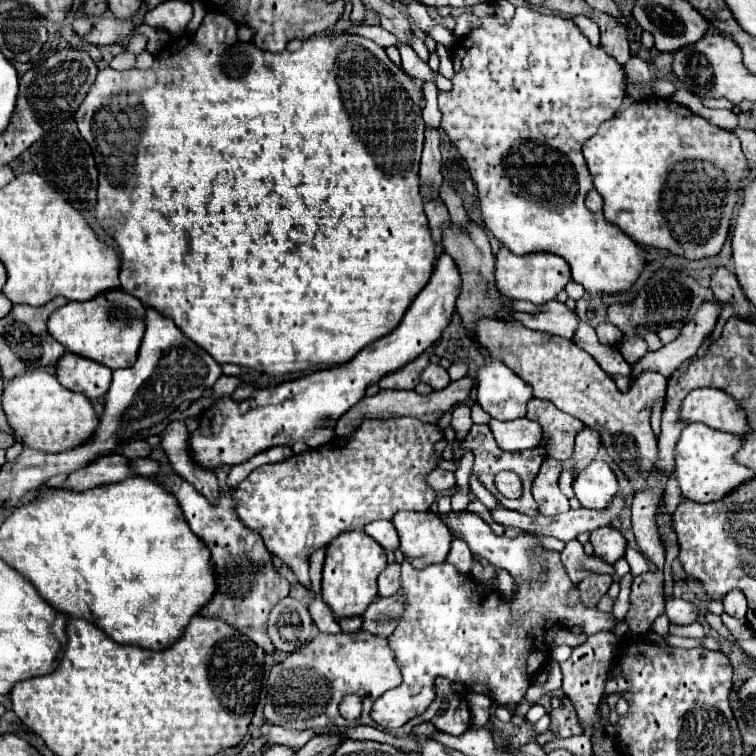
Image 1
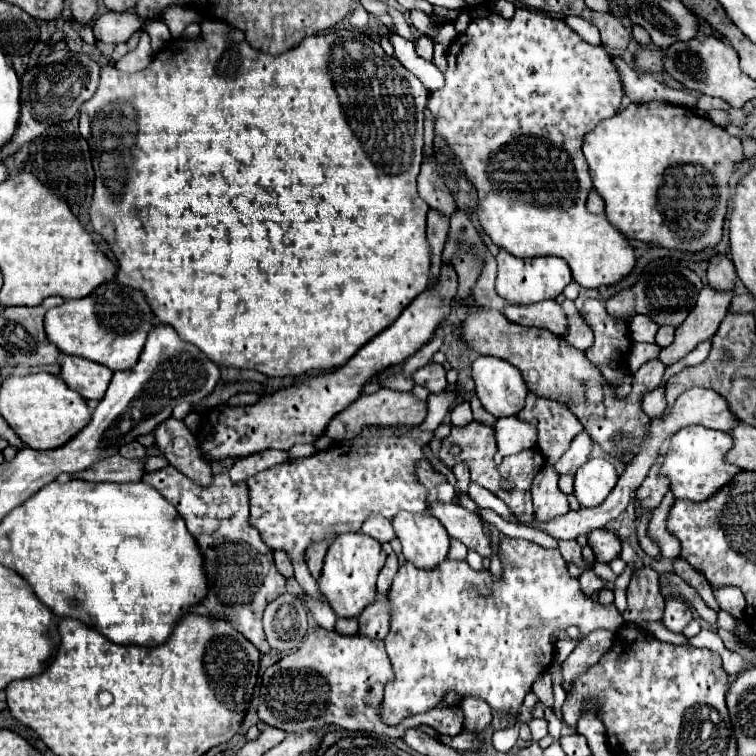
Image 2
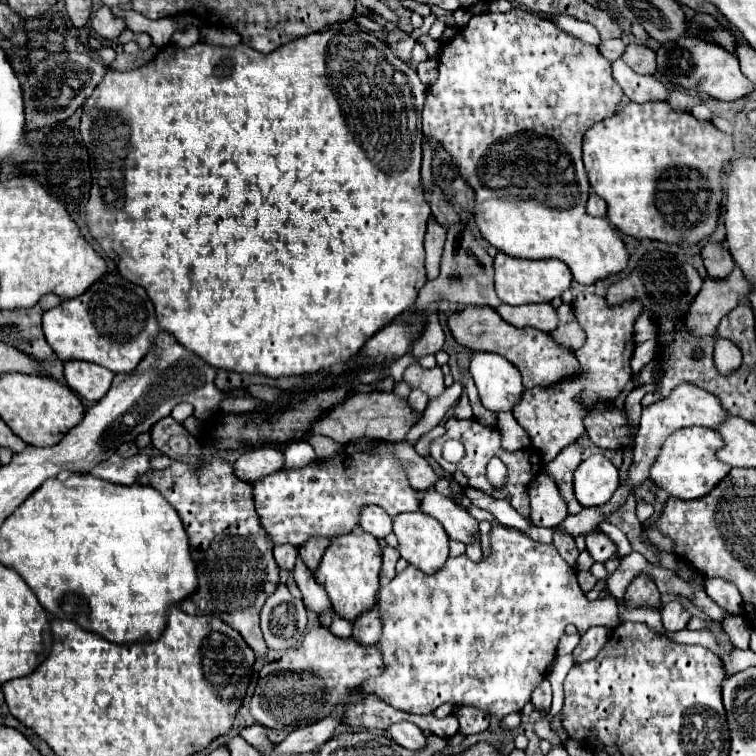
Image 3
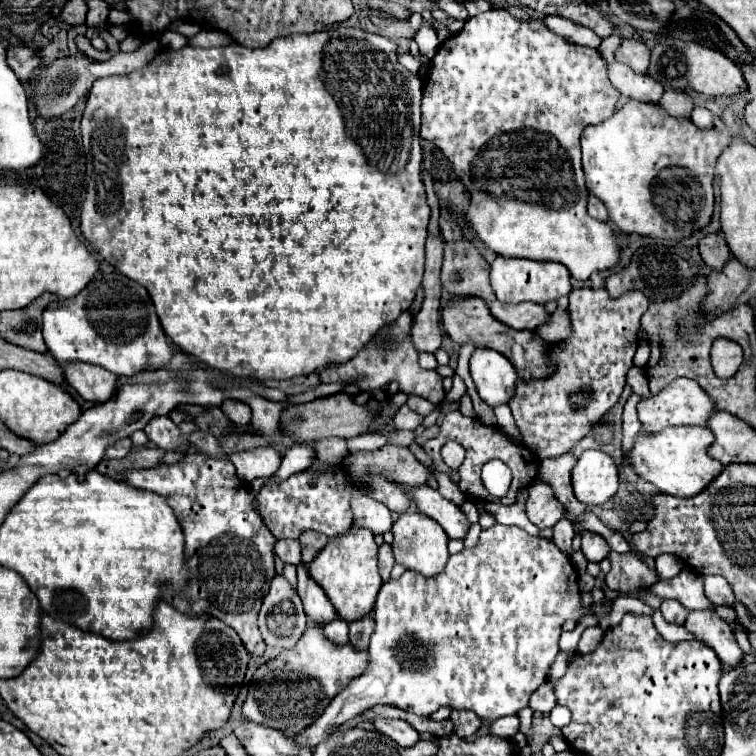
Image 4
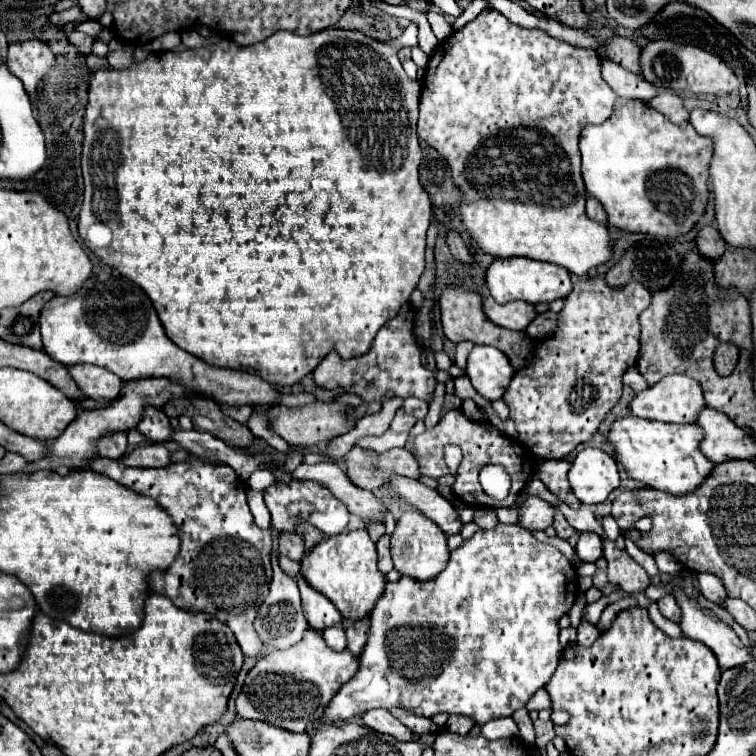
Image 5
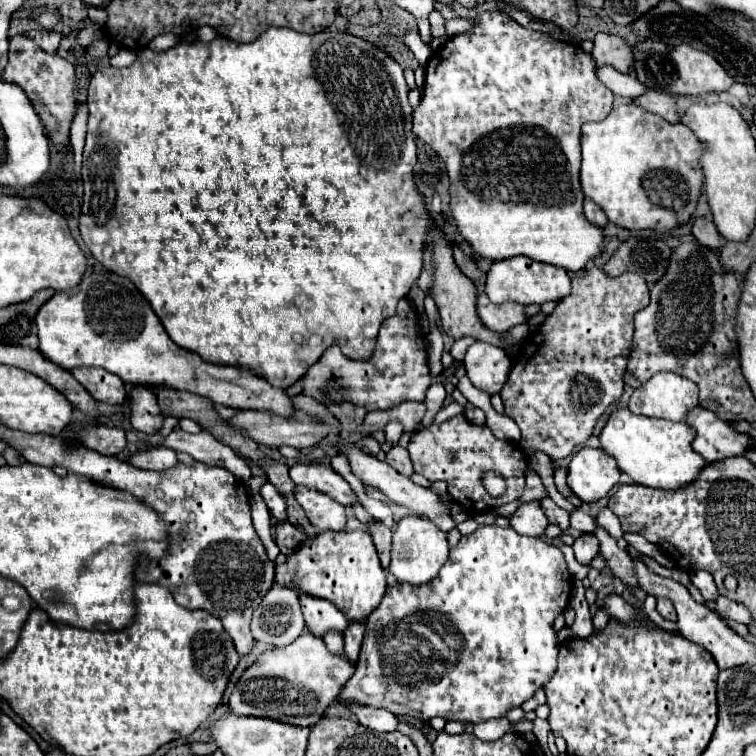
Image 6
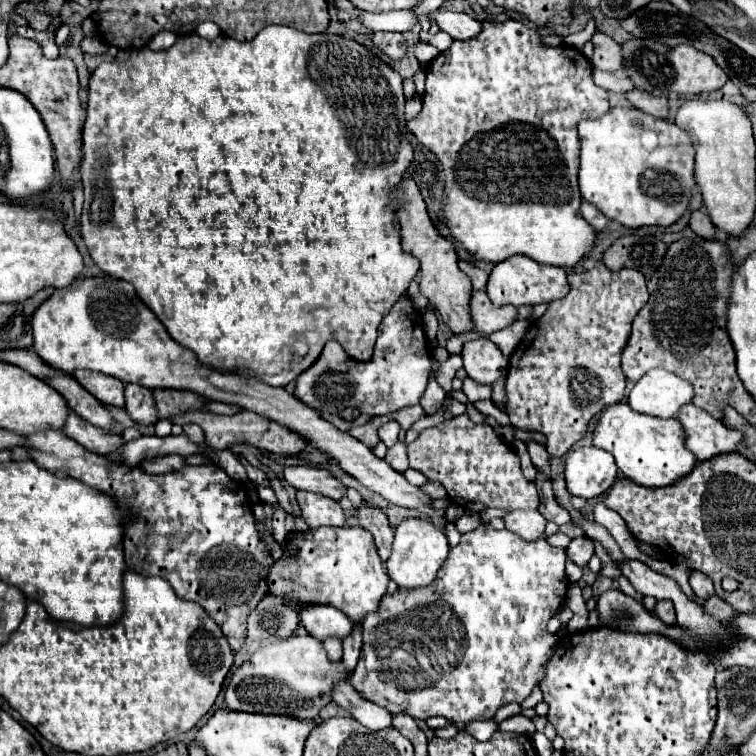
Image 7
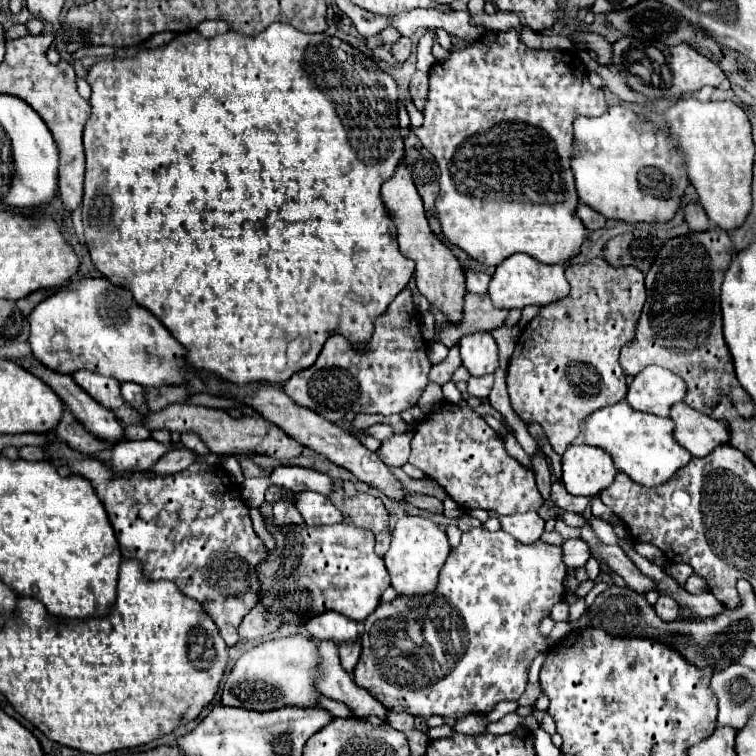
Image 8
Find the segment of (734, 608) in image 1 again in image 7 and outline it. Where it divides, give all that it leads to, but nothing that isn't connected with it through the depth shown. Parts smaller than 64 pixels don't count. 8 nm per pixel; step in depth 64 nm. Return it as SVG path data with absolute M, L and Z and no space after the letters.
M692 572L690 574L690 586L694 590L694 594L704 600L708 596L714 596L714 586L712 586L712 580L706 576L706 574L700 574L700 572Z

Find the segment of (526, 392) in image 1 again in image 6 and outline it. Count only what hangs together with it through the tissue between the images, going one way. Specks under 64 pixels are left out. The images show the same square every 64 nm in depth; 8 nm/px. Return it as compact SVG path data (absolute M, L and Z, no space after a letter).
M476 340L466 356L464 356L464 368L468 378L472 380L474 386L480 390L486 390L488 394L498 394L508 380L512 360L508 354L488 342Z

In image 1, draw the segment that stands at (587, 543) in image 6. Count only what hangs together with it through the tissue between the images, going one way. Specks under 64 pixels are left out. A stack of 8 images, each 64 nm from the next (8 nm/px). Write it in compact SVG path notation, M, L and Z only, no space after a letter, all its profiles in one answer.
M612 526L596 528L590 534L590 542L594 546L594 554L602 558L606 564L614 564L618 558L624 556L624 550L626 550L624 536Z

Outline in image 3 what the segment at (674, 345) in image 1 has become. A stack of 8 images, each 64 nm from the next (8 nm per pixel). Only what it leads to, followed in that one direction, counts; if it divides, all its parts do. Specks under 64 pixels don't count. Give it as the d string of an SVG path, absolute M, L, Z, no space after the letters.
M734 266L734 270L722 280L704 280L702 290L686 316L686 326L690 326L690 332L694 334L714 334L720 318L748 298L752 290L754 286L738 266Z

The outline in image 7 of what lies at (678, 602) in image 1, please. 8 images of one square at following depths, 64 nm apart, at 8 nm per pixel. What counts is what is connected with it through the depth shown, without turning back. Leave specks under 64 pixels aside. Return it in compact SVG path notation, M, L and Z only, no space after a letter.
M658 600L656 602L656 608L654 608L654 614L666 622L666 624L674 624L676 622L676 614L674 614L674 604L670 600Z

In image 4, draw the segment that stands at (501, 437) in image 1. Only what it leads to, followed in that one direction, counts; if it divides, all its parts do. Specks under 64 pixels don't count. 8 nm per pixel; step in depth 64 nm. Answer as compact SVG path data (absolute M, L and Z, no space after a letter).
M508 404L496 406L496 408L494 408L494 414L496 414L498 428L500 428L504 434L508 434L510 438L514 438L514 442L520 442L520 432L518 432L518 428L516 428L516 424L514 424L514 418L512 418L512 414L510 414Z

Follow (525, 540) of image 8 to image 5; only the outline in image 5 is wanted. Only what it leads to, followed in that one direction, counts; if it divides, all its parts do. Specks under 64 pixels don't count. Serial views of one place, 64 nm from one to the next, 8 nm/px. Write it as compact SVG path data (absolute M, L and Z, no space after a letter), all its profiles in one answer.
M528 498L518 510L518 524L528 530L546 530L552 524L552 506L540 498Z

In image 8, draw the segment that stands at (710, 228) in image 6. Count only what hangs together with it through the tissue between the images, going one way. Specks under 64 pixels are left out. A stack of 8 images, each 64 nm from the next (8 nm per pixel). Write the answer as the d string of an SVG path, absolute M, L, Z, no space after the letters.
M692 202L692 204L686 204L684 206L684 218L686 218L690 230L702 232L702 230L708 230L710 228L710 220L708 220L704 208L698 202Z

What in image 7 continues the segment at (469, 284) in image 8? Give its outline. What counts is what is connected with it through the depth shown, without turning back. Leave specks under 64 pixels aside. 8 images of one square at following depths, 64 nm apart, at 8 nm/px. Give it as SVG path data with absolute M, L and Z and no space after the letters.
M460 260L460 268L462 268L462 272L468 274L468 278L472 280L472 288L474 288L474 290L484 290L484 288L486 288L488 274L486 274L484 270L480 270L480 268L476 268L474 264L464 262L464 260Z

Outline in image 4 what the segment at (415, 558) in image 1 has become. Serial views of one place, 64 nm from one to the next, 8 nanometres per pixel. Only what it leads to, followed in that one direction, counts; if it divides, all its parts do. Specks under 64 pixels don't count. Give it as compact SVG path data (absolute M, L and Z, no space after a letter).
M402 512L392 526L392 534L394 534L392 550L396 564L406 566L406 570L414 570L422 576L436 576L446 566L450 558L446 548L448 536L442 530L442 526L438 526L432 518L426 518L422 512Z

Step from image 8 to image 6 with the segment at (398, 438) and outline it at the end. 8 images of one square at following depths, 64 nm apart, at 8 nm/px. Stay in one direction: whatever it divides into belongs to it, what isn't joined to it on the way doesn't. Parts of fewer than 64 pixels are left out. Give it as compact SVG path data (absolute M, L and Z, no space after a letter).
M400 444L388 450L388 454L386 454L386 462L388 462L394 470L398 470L402 476L410 476L410 474L414 472L412 462L410 462L410 456L408 456L408 450L402 448Z

